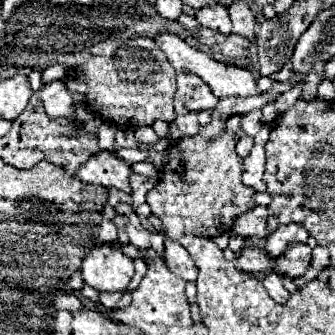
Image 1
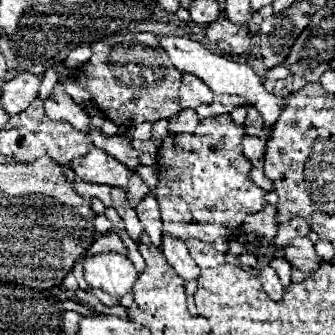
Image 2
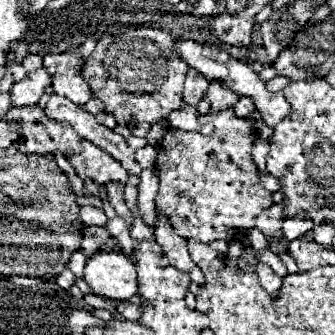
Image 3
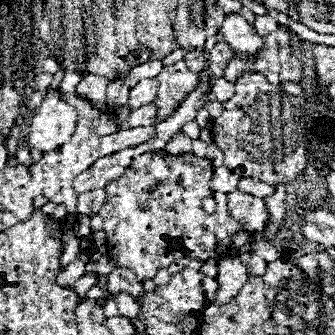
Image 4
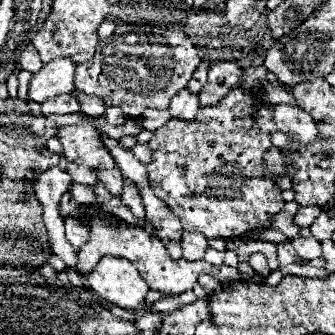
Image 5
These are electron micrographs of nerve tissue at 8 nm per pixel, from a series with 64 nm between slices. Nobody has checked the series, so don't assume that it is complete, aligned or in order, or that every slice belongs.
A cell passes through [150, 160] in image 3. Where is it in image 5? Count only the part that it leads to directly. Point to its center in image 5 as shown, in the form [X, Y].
[143, 153]

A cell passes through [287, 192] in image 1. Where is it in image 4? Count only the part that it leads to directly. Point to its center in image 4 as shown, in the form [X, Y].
[181, 333]

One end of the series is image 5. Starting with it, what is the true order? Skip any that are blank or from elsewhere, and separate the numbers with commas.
5, 4, 3, 2, 1

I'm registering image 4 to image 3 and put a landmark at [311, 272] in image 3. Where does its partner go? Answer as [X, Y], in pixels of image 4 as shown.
[75, 319]

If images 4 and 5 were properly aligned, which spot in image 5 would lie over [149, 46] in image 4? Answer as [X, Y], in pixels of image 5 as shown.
[45, 176]

